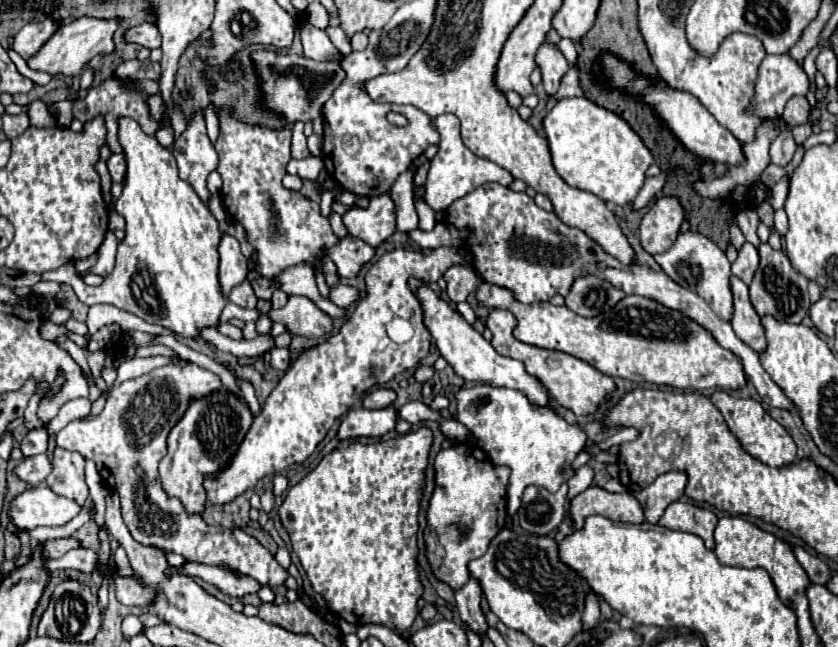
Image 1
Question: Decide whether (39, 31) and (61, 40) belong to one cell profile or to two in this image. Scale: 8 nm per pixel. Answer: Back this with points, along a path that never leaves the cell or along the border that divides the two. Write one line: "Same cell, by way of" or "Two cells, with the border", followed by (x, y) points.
Two cells, with the border (26, 61), (38, 53), (41, 46), (53, 36), (58, 27)

